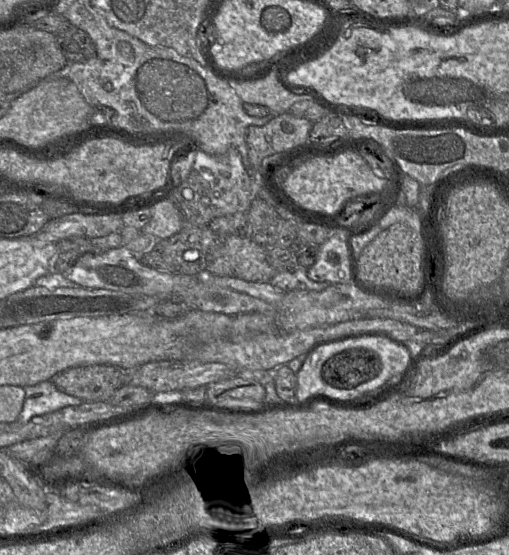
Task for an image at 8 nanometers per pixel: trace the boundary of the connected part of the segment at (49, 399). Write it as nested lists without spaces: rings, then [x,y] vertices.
[[[44,381],[24,388],[25,400],[16,420],[19,425],[24,426],[36,417],[84,403],[84,400],[60,391],[52,381]]]

